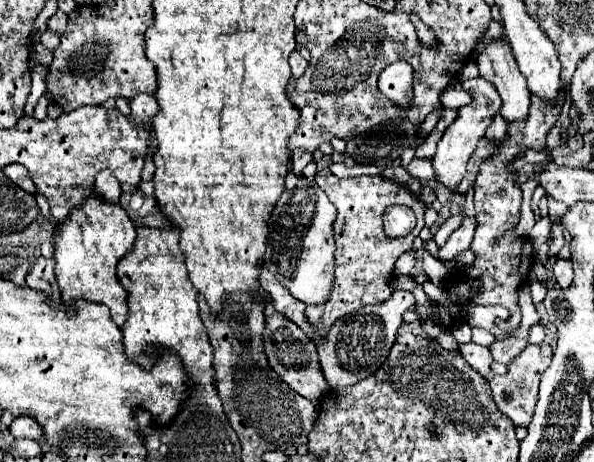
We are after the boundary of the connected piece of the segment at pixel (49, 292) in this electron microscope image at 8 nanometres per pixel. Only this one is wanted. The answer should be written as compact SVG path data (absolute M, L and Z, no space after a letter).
M39 257L27 275L27 285L31 289L43 291L49 299L53 299L53 303L61 301L61 291L55 281L55 261L53 259Z

